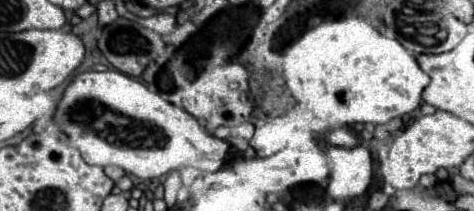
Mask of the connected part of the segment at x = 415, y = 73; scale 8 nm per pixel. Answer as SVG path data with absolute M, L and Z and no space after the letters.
M360 17L322 23L296 39L282 59L290 93L328 125L388 123L422 105L422 91L430 77L418 67L416 57L396 39L378 33Z

